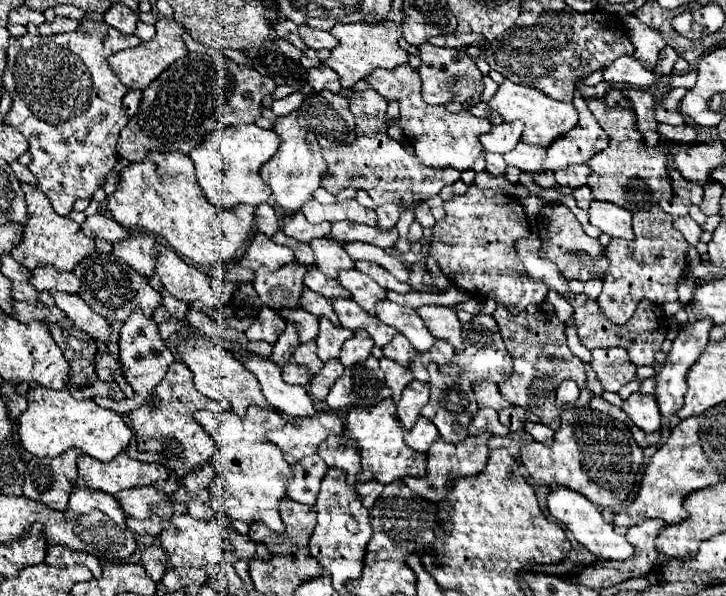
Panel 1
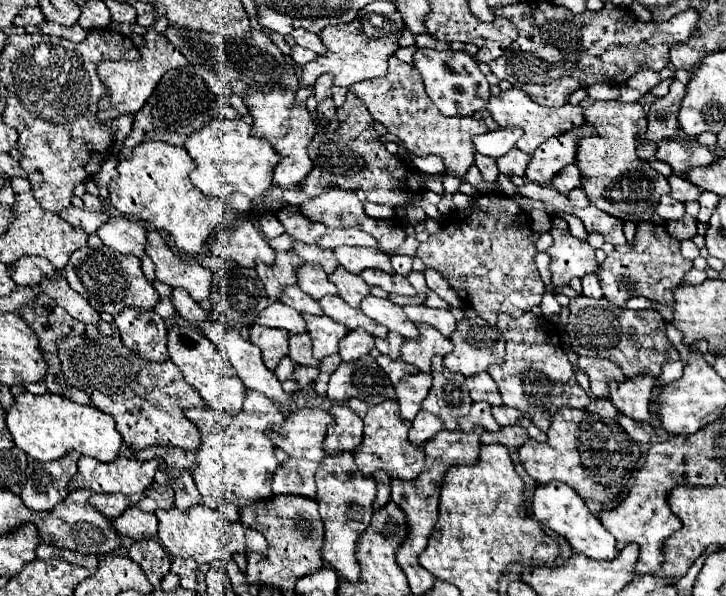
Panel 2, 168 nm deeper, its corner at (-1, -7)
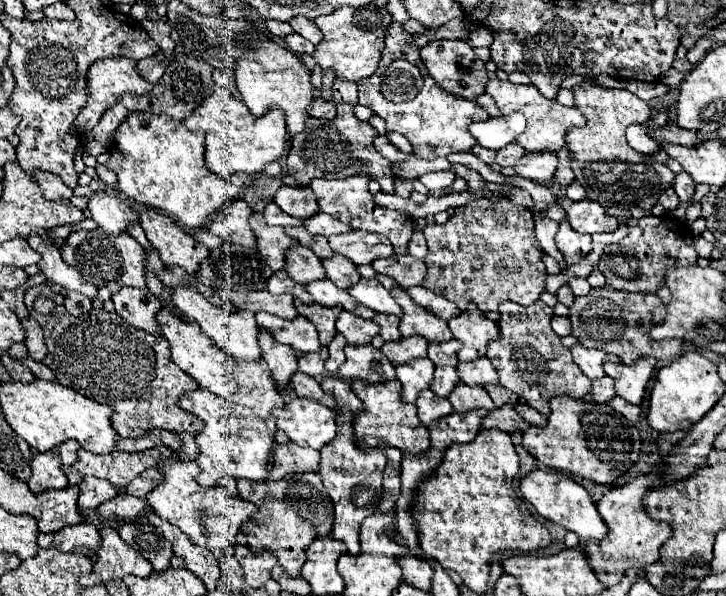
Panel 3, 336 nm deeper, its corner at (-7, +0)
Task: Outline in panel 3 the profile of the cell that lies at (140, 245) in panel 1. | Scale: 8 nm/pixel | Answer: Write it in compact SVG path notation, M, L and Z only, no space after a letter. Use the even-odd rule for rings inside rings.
M95 191L87 197L87 209L91 217L105 233L123 233L127 231L127 223L139 219L139 215L121 199L111 197L107 191Z

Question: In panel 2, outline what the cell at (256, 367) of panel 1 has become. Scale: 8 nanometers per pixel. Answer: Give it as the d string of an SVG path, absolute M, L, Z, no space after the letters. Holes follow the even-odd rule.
M207 320L207 322L201 324L201 332L215 344L215 348L217 348L221 354L225 354L225 356L229 358L229 362L231 362L231 366L235 368L237 376L243 380L243 384L245 384L249 390L257 390L257 392L265 394L271 402L281 404L281 406L291 406L291 404L293 404L293 394L287 394L287 392L281 388L281 384L279 384L275 372L269 372L269 368L265 368L265 364L263 364L263 360L261 360L261 350L259 350L255 344L251 344L251 342L245 340L241 334L237 334L235 330L227 328L227 326L221 324L221 322L209 322L209 320Z

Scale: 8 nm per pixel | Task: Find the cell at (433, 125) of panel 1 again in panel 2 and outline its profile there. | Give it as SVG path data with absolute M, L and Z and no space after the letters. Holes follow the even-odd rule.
M395 56L389 60L389 74L383 78L373 78L365 82L357 82L351 86L359 98L365 100L369 112L377 122L381 122L391 134L399 136L405 148L417 156L441 156L445 162L445 172L449 176L463 178L467 170L475 162L473 134L485 134L487 126L477 118L445 118L435 104L429 100L421 74L415 66L409 66Z

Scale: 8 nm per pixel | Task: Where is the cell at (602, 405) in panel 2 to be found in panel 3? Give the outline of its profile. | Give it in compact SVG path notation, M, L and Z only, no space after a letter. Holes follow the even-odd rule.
M603 377L601 381L593 381L589 393L583 399L589 401L597 401L597 403L607 403L611 397L615 397L615 389L613 389L613 381L611 377Z

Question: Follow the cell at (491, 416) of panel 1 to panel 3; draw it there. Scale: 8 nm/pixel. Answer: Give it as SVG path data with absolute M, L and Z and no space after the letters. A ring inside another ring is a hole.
M463 381L459 383L459 387L455 387L455 393L451 393L451 397L447 399L453 405L453 409L459 413L465 413L471 409L487 409L487 411L495 409L495 403L491 401L491 397L483 387L465 385Z

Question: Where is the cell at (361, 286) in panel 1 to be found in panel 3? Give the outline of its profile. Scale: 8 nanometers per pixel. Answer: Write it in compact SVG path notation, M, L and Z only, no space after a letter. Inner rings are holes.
M337 253L329 259L321 259L327 279L331 279L337 287L341 289L349 289L351 285L355 285L361 275L357 271L357 265L351 265L351 261L347 261L347 257L339 257Z

